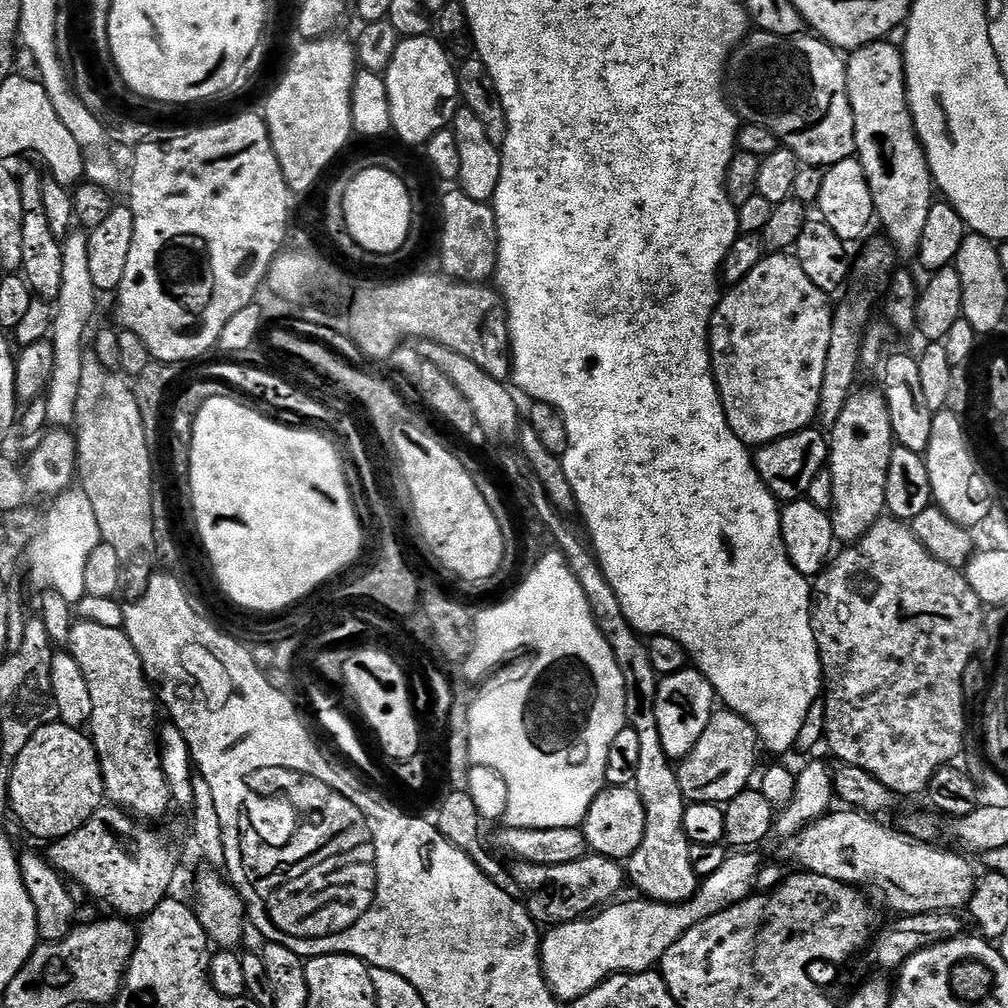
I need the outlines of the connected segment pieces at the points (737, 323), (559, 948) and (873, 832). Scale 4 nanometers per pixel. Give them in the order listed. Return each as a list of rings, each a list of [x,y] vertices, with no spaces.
[[[768,254],[765,255],[762,262],[758,262],[758,266],[754,266],[754,270],[750,270],[750,274],[746,274],[746,278],[741,284],[731,285],[721,295],[720,304],[714,310],[712,315],[712,322],[708,325],[708,349],[712,351],[712,377],[716,380],[716,389],[720,391],[720,405],[724,407],[724,413],[726,418],[730,422],[730,430],[734,430],[734,434],[738,439],[741,440],[743,444],[749,446],[759,446],[761,444],[769,444],[775,440],[781,440],[786,438],[790,434],[795,432],[800,432],[803,428],[813,427],[814,421],[816,420],[816,411],[818,410],[818,402],[820,401],[820,395],[822,394],[822,373],[826,370],[826,354],[830,350],[830,338],[832,337],[832,318],[834,315],[833,305],[828,305],[828,300],[830,300],[829,293],[818,290],[818,286],[814,286],[814,282],[810,282],[810,278],[806,278],[806,270],[802,270],[802,266],[797,262],[795,255],[792,254]]]
[[[740,850],[732,854],[736,856],[729,855],[714,874],[699,881],[696,892],[681,904],[659,904],[656,900],[635,898],[625,904],[613,902],[587,918],[549,927],[540,942],[540,964],[548,987],[555,990],[556,999],[577,1000],[609,976],[655,969],[664,956],[664,948],[658,937],[648,940],[648,928],[672,928],[671,939],[680,940],[694,926],[706,922],[706,918],[714,918],[714,914],[722,914],[722,910],[748,899],[753,895],[756,876],[762,867],[756,854],[752,850]]]
[[[857,810],[829,811],[828,815],[815,820],[797,832],[795,836],[787,837],[780,848],[781,861],[793,860],[801,864],[805,872],[813,872],[826,878],[834,878],[843,884],[851,884],[853,888],[866,890],[866,896],[873,905],[881,904],[884,908],[896,912],[900,916],[917,916],[931,912],[956,912],[967,909],[970,898],[976,889],[978,872],[972,869],[967,855],[956,852],[943,852],[932,844],[921,844],[905,836],[901,831],[887,828],[879,819],[865,815]]]

